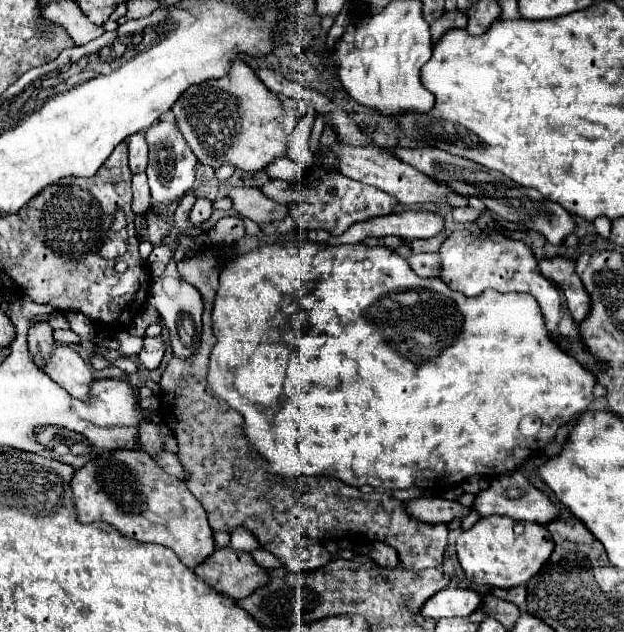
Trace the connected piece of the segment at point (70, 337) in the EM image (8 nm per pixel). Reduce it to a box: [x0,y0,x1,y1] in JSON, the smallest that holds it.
[53,330,79,344]

